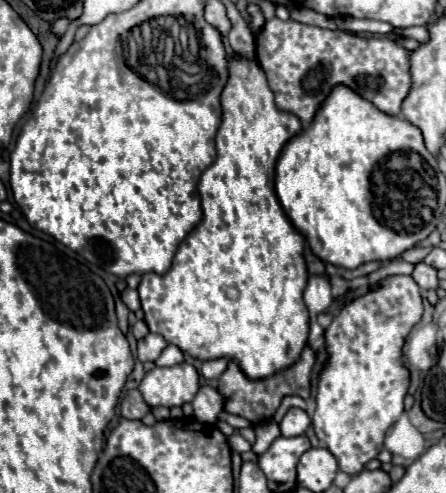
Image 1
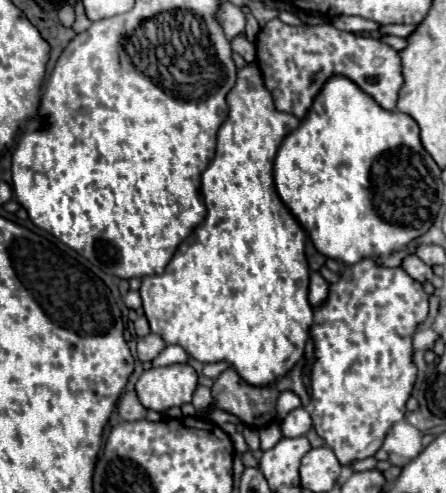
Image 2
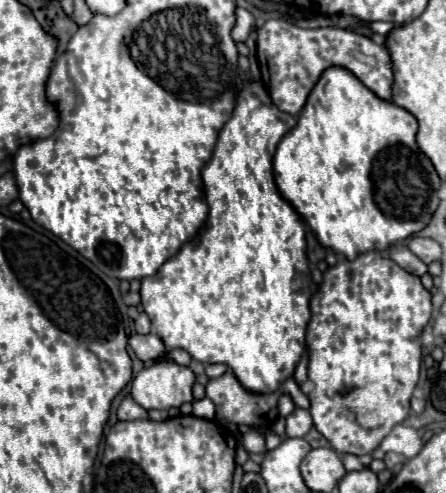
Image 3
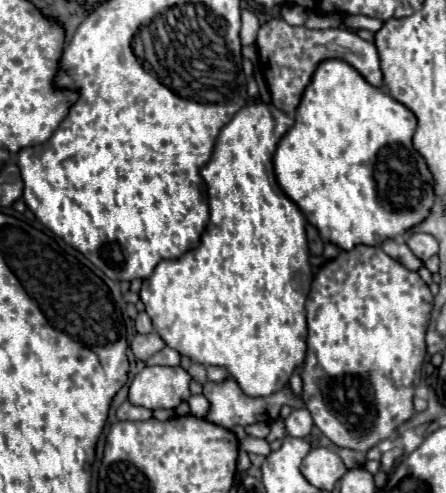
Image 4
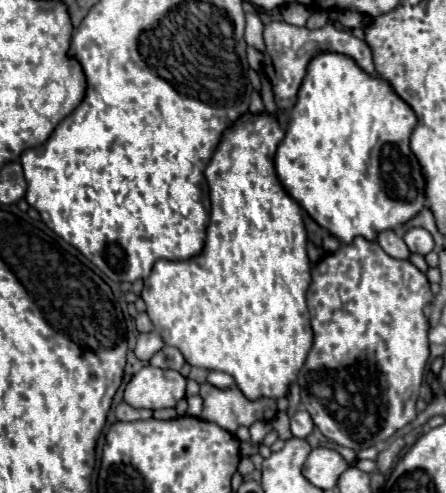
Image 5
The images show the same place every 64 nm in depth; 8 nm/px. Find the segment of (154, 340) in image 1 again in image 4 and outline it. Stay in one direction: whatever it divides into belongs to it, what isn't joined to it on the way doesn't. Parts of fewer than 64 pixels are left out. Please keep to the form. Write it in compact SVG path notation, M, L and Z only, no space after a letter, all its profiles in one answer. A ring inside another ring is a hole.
M150 332L150 334L146 334L146 336L136 334L134 340L132 340L132 344L130 344L134 356L136 356L138 360L144 360L144 362L146 362L150 356L154 356L156 352L160 352L164 346L166 346L164 340L160 340L160 336L156 336L156 332Z

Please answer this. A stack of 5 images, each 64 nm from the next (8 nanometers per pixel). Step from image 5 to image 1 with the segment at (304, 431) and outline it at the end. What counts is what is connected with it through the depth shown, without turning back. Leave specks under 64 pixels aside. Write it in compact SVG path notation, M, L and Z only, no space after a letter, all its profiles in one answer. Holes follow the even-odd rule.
M288 408L286 416L280 422L280 432L284 436L300 436L310 426L310 416L300 408Z

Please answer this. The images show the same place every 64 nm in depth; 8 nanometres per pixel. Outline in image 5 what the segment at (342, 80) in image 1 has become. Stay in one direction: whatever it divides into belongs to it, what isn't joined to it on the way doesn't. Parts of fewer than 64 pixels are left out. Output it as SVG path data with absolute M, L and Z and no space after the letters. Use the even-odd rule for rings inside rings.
M329 11L328 26L320 28L320 30L308 30L308 28L298 28L286 22L270 22L264 26L264 62L262 68L270 78L272 84L272 92L274 92L274 100L276 106L280 110L290 110L296 104L296 96L298 90L304 82L308 64L312 62L312 58L316 54L322 52L336 52L336 54L346 54L350 56L364 72L368 72L370 76L376 76L376 68L374 68L374 60L372 60L372 50L364 40L358 40L352 32L348 30L340 30L336 28L331 20L335 19L337 11Z

